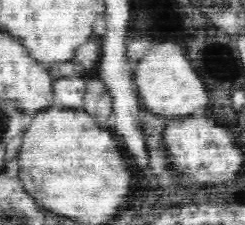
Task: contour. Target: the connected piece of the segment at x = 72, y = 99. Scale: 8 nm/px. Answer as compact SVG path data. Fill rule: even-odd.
M72 76L55 78L53 81L53 106L60 109L83 107L87 77Z

